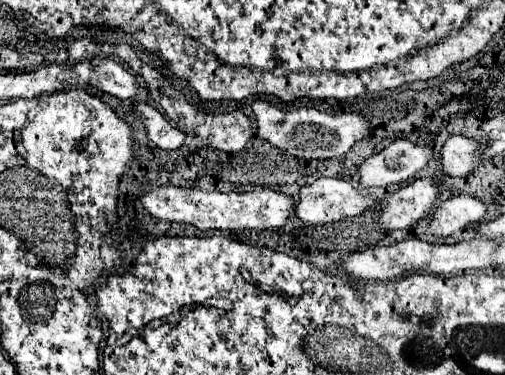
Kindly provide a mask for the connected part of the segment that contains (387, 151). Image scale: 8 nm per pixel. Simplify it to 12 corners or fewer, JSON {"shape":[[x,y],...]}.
{"shape":[[395,140],[361,162],[363,186],[409,182],[433,150]]}

